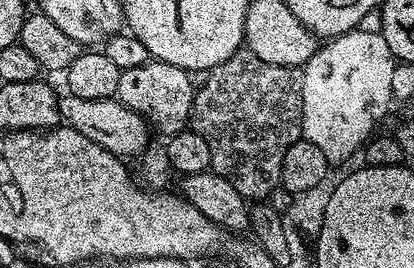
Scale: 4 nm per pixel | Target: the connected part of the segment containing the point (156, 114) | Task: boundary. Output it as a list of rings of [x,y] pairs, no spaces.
[[[152,61],[137,65],[137,69],[125,69],[119,73],[117,98],[133,113],[137,113],[163,137],[176,135],[192,122],[191,110],[195,104],[196,84],[191,84],[192,76],[177,65]]]

